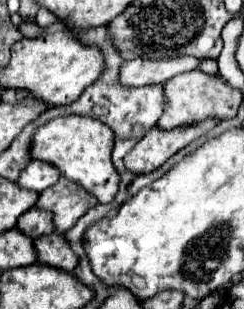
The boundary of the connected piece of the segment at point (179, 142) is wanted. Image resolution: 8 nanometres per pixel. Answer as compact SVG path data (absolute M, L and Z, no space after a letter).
M205 119L191 127L179 127L179 131L155 131L153 127L123 159L125 169L131 173L151 173L189 143L207 135L215 125L215 119Z

